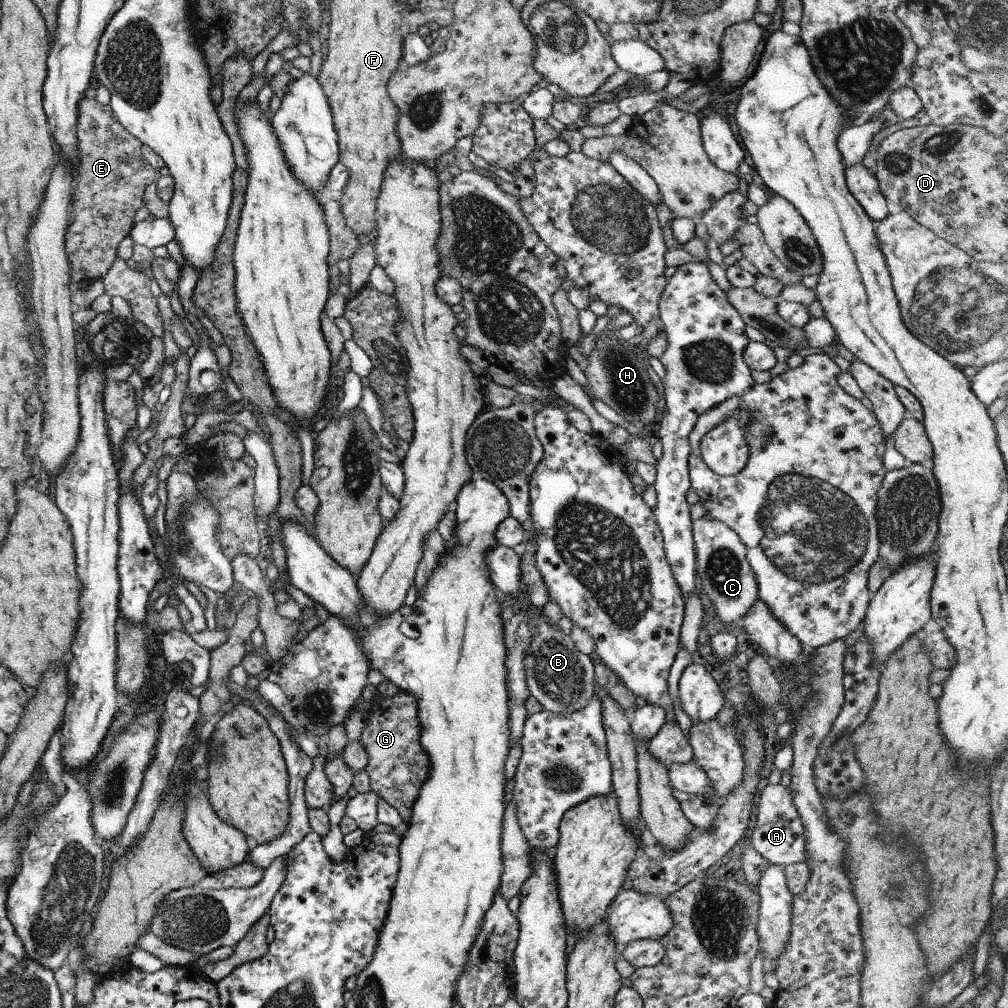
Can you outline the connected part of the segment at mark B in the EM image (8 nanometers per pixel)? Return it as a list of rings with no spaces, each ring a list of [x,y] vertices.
[[[544,614],[536,620],[538,632],[530,642],[530,650],[526,652],[526,683],[530,695],[542,705],[542,708],[554,714],[568,716],[576,710],[588,706],[595,686],[595,659],[583,655],[576,650],[570,636],[566,636],[558,624],[550,624]]]

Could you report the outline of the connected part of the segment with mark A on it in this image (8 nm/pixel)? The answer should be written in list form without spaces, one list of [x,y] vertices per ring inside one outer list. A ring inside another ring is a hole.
[[[767,783],[758,795],[760,796],[758,798],[758,814],[754,818],[756,828],[753,828],[754,832],[751,837],[756,852],[759,852],[760,856],[768,859],[772,864],[778,864],[784,868],[790,864],[796,864],[796,862],[806,863],[808,854],[806,854],[804,826],[794,802],[792,802],[792,792],[782,784],[773,786]]]

